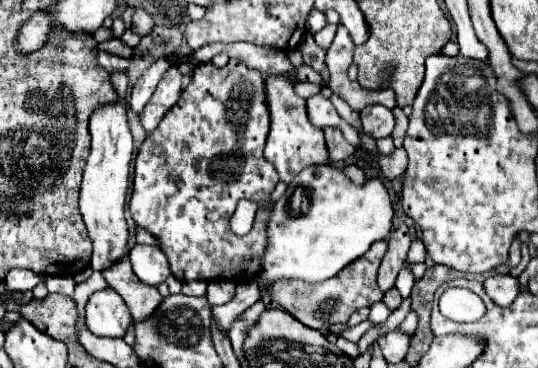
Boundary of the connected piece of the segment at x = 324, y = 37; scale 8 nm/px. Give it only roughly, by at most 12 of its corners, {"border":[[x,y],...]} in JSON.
{"border":[[326,24],[314,34],[314,40],[320,48],[332,44],[336,26]]}

